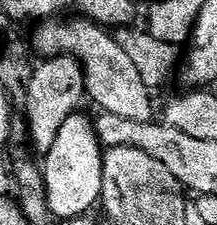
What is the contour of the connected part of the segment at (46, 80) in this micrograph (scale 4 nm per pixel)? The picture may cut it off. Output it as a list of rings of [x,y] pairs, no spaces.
[[[56,55],[39,62],[34,68],[32,77],[26,86],[24,118],[28,128],[28,143],[35,152],[45,153],[56,145],[56,137],[60,137],[60,129],[64,121],[79,110],[82,99],[87,98],[86,74],[82,65],[72,55]]]

